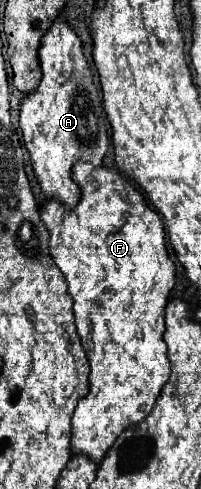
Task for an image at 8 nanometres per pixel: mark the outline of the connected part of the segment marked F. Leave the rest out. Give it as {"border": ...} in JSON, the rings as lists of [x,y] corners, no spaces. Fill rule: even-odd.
{"border":[[[78,162],[74,168],[72,168],[72,178],[74,182],[80,186],[82,190],[82,196],[80,196],[80,202],[78,206],[70,212],[66,208],[62,208],[60,202],[56,200],[48,200],[48,204],[40,210],[40,218],[42,222],[46,224],[48,232],[50,232],[50,252],[52,252],[52,258],[54,262],[58,264],[58,268],[62,270],[62,274],[66,276],[66,282],[68,282],[68,292],[70,296],[74,298],[74,316],[76,316],[76,328],[78,328],[78,334],[80,334],[80,340],[82,340],[82,346],[86,350],[86,356],[90,360],[90,392],[78,400],[78,406],[72,414],[72,440],[70,440],[70,450],[72,454],[84,454],[88,456],[94,464],[100,464],[106,450],[110,448],[110,444],[118,438],[120,432],[124,432],[126,426],[132,426],[132,424],[138,424],[142,422],[154,408],[154,402],[162,390],[162,386],[168,382],[170,378],[170,360],[166,356],[166,344],[162,340],[162,334],[164,334],[164,308],[166,308],[166,302],[168,302],[168,296],[174,288],[174,282],[176,282],[176,274],[174,274],[174,262],[170,260],[168,256],[168,250],[166,250],[166,240],[164,240],[164,226],[162,226],[162,220],[158,216],[158,212],[154,212],[144,196],[124,178],[120,176],[118,172],[114,170],[108,170],[108,168],[94,168],[92,164],[88,162]]]}

